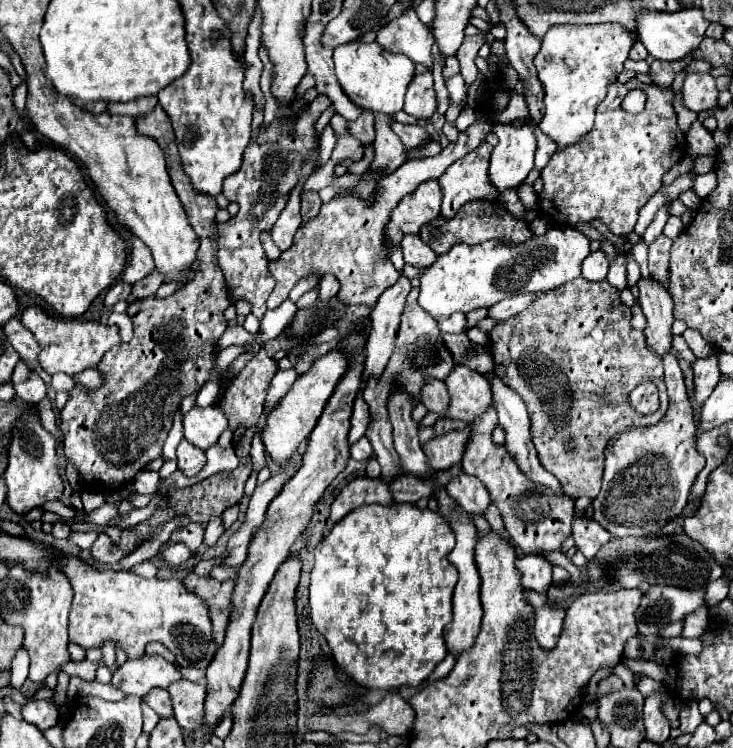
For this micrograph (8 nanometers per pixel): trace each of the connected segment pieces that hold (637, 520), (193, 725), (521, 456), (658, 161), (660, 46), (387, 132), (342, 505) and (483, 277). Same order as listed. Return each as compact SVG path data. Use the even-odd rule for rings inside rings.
M670 352L662 358L664 382L668 388L670 406L666 416L652 426L624 430L606 446L606 466L602 476L602 490L592 500L594 518L612 536L648 536L660 526L674 522L688 504L690 488L704 468L706 460L698 452L698 434L694 410L686 394L686 384L676 356Z
M180 680L168 686L172 706L174 706L174 718L184 730L196 730L202 726L204 718L204 696L206 696L206 686L196 684L190 680Z
M492 374L490 378L490 388L492 388L492 404L496 408L496 414L498 414L498 422L500 426L506 430L506 448L512 452L512 456L516 458L516 462L520 464L522 472L536 484L544 484L548 488L552 488L556 494L562 494L562 488L560 488L560 482L548 472L544 470L544 466L540 464L538 456L536 456L536 450L534 450L534 444L530 440L530 418L528 418L528 412L526 412L526 406L522 402L522 398L510 388L510 386L504 386L504 382L500 382L500 378L496 374Z
M630 80L626 84L614 82L608 86L608 94L604 102L596 110L594 128L574 146L554 152L548 166L542 170L540 178L544 182L544 190L538 196L538 208L536 212L526 214L526 222L532 222L538 214L550 216L552 222L562 222L566 226L574 226L578 222L590 222L592 218L600 218L612 234L628 234L634 230L638 210L662 188L664 174L678 164L686 156L686 142L684 134L676 124L676 112L674 112L674 90L660 88L656 84L642 84L638 80ZM630 88L640 88L646 92L646 108L640 114L628 114L620 108L622 98Z
M682 8L676 12L652 12L652 10L640 10L634 18L636 22L636 36L646 46L648 54L652 54L656 60L680 60L686 54L690 54L704 38L706 28L710 22L704 18L700 8Z
M374 114L374 118L376 118L376 140L374 140L374 152L376 154L374 154L370 168L394 172L400 164L404 164L408 160L406 148L390 128L392 116Z
M356 478L356 480L352 480L338 494L338 498L332 502L330 520L338 522L350 510L354 510L362 504L382 504L382 506L392 504L392 496L390 496L388 486L382 478Z
M552 228L548 230L546 236L534 236L528 242L520 246L504 244L498 240L490 240L478 246L468 246L468 244L456 244L450 252L440 254L436 262L424 270L420 276L420 296L418 304L422 310L426 310L430 316L450 316L454 312L472 312L482 306L492 306L508 296L516 296L522 292L540 292L540 290L554 290L574 278L580 276L580 266L584 258L590 254L590 240L588 236L580 234L574 228Z

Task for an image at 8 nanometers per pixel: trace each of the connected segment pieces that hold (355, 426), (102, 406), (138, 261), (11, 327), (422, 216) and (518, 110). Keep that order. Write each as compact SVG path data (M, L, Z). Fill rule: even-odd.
M358 394L356 400L354 400L354 414L352 414L352 428L350 428L350 434L348 434L348 440L350 444L354 444L358 438L364 436L366 432L366 426L368 426L368 420L370 420L370 412L368 412L368 404L364 402L364 398Z
M180 160L174 168L170 166L168 172L188 220L200 238L200 270L180 292L162 300L150 296L128 306L134 338L128 346L116 346L104 354L98 366L104 374L100 390L86 394L86 390L74 386L70 400L60 412L66 460L78 468L80 480L92 490L130 484L138 470L160 458L180 402L190 394L198 394L216 374L218 356L214 356L214 348L226 328L222 312L230 306L224 290L224 274L216 262L218 234L214 216L218 204L210 194L196 192ZM178 352L182 356L170 356Z
M132 238L132 252L130 252L126 270L122 274L122 280L128 284L134 284L134 282L146 278L152 270L154 270L154 258L152 258L148 246L142 240Z
M12 318L8 324L4 324L4 332L6 332L10 344L14 346L14 350L20 354L22 362L28 362L28 364L38 362L40 344L36 342L34 334L22 326L22 322L18 318Z
M426 180L422 182L412 194L404 196L396 210L390 216L390 222L386 226L386 238L392 244L400 244L400 238L410 232L418 234L420 226L426 224L428 220L436 218L440 214L440 204L442 204L442 190L438 180Z
M510 90L510 100L508 106L504 110L500 110L500 114L492 114L492 122L496 124L510 124L512 120L526 120L528 118L528 108L526 108L526 100L522 94Z

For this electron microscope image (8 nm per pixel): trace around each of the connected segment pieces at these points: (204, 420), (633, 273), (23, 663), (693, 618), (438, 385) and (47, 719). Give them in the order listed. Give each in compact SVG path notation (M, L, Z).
M218 406L192 408L184 416L184 438L202 450L214 446L226 428L228 422Z
M627 252L627 281L628 287L632 287L637 284L641 277L640 267L637 262L633 259L631 252Z
M20 648L20 650L16 650L16 654L14 654L14 658L12 658L12 668L10 668L10 672L12 672L12 680L10 680L10 684L12 686L16 686L16 688L20 688L22 684L24 684L24 680L26 680L26 676L28 676L28 652L24 650L24 648Z
M706 598L706 604L701 606L689 614L684 620L684 628L682 630L682 636L687 638L699 638L707 629L709 625L709 608L708 608L708 598Z
M430 380L426 386L424 386L424 390L422 390L422 396L424 396L424 406L430 410L430 412L434 412L434 414L438 414L438 416L446 416L446 412L448 412L448 390L446 390L446 386L444 386L444 382L442 380Z
M32 700L22 706L22 718L44 732L58 724L58 708L50 700Z

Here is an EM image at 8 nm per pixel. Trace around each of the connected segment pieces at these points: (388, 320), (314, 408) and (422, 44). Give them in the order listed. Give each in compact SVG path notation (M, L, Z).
M400 274L396 284L386 288L372 314L370 314L370 330L366 342L366 362L364 362L364 382L368 376L378 376L388 364L392 354L392 342L396 336L396 328L400 324L400 314L406 304L406 296L410 294L410 280Z
M330 350L326 356L318 358L312 368L298 376L294 386L290 388L290 392L278 402L278 406L268 414L266 418L266 426L260 434L262 438L262 444L266 448L266 454L268 458L278 464L280 468L286 468L288 462L290 462L290 456L296 452L296 448L310 436L310 432L314 430L322 410L324 410L324 404L326 400L330 398L334 386L338 384L340 380L340 374L344 374L348 368L348 360L338 352L338 350Z
M408 8L396 20L386 22L376 32L376 42L390 52L402 52L412 62L432 70L432 32L420 22L414 8Z

